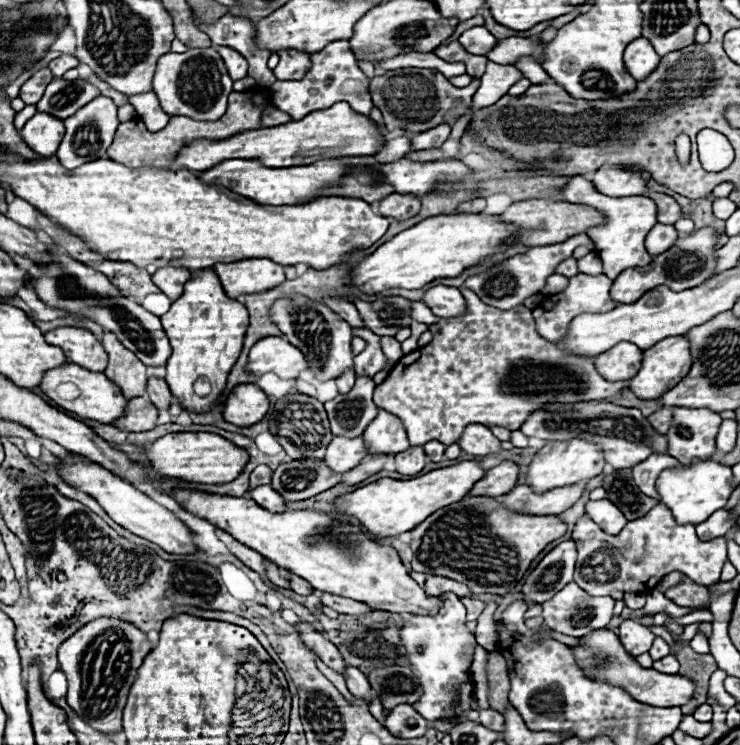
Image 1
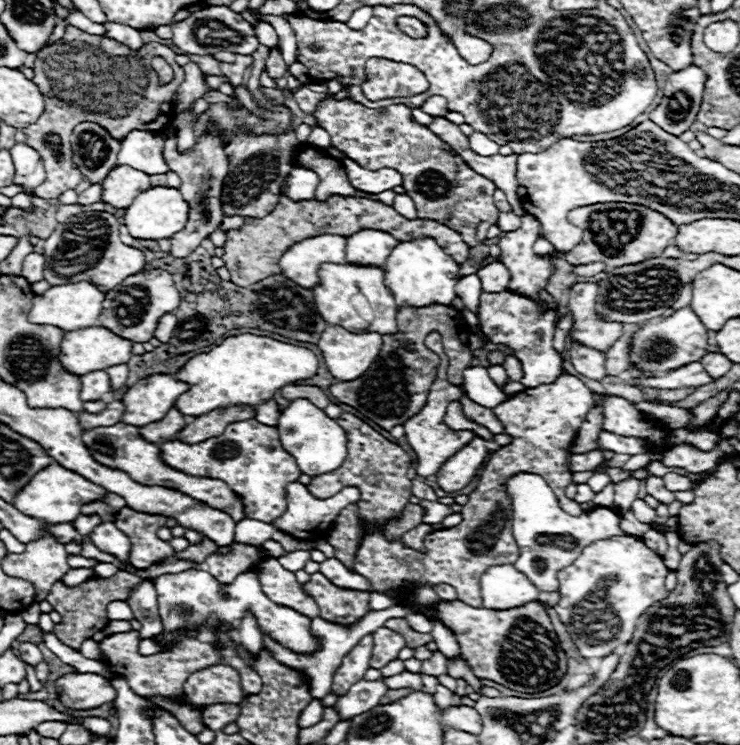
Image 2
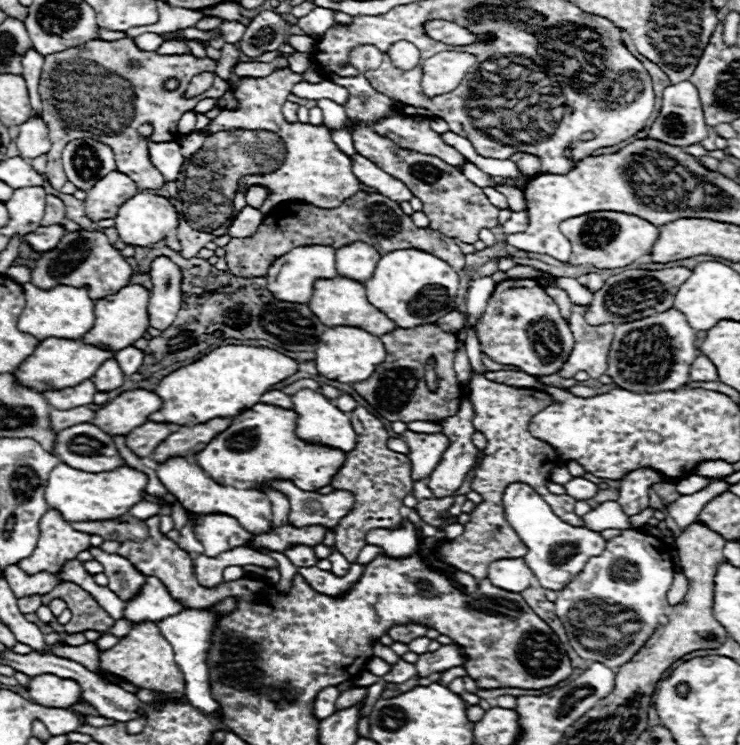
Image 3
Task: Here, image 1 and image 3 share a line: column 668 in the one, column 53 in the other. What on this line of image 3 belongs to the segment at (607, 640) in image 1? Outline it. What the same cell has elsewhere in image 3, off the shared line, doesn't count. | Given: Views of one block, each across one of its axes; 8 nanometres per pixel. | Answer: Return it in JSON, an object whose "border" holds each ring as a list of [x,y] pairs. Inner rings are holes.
{"border":[[[40,674],[30,680],[28,694],[32,702],[52,708],[70,708],[80,702],[82,690],[74,680],[58,678],[54,674]]]}

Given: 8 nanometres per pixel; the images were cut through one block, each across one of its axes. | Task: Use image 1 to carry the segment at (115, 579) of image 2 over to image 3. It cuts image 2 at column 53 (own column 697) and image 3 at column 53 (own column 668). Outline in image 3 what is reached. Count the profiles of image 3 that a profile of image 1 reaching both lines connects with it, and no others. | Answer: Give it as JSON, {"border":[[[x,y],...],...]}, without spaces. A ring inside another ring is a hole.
{"border":[[[60,582],[52,592],[42,596],[44,606],[48,606],[50,600],[62,598],[72,612],[72,620],[64,626],[66,634],[76,634],[84,630],[96,630],[96,632],[106,632],[108,628],[114,626],[114,620],[98,606],[98,602],[92,598],[90,592],[80,588],[74,582]]]}

